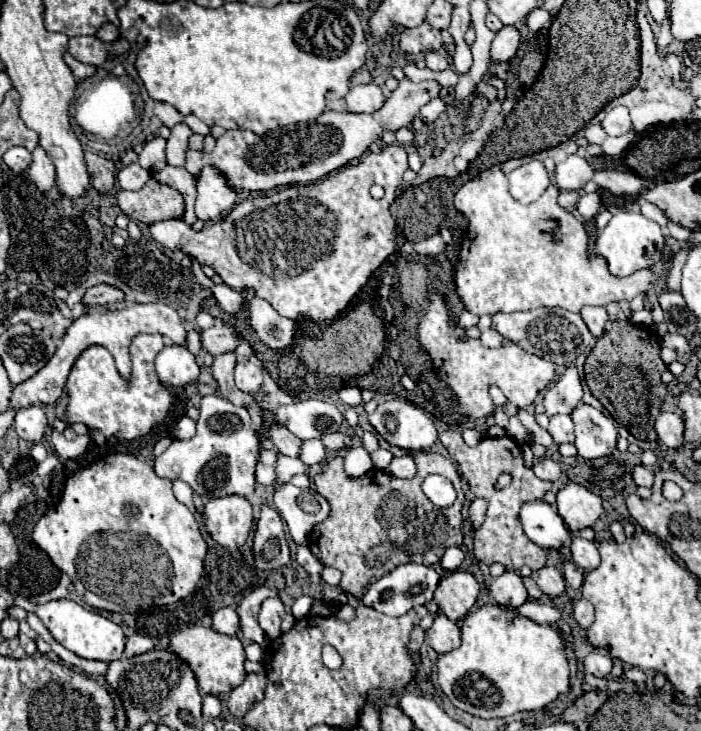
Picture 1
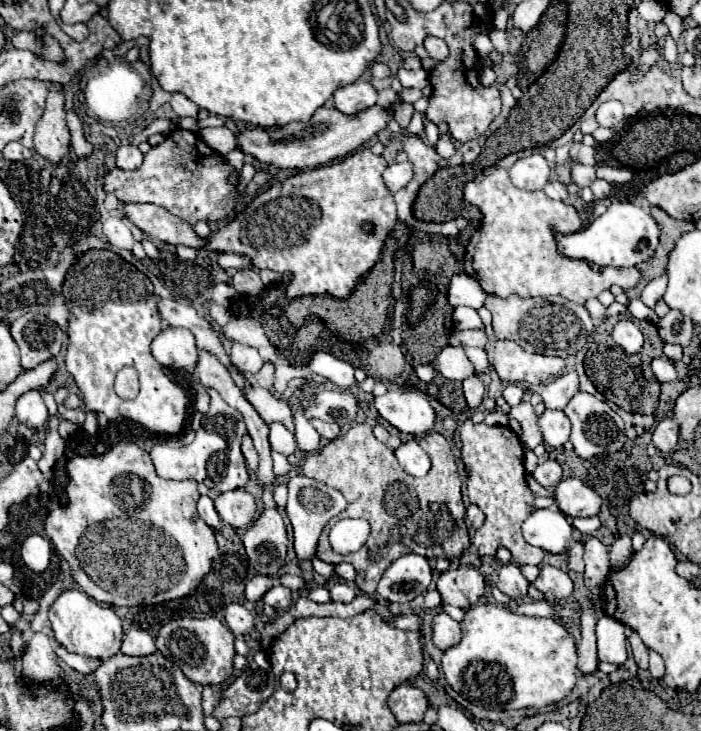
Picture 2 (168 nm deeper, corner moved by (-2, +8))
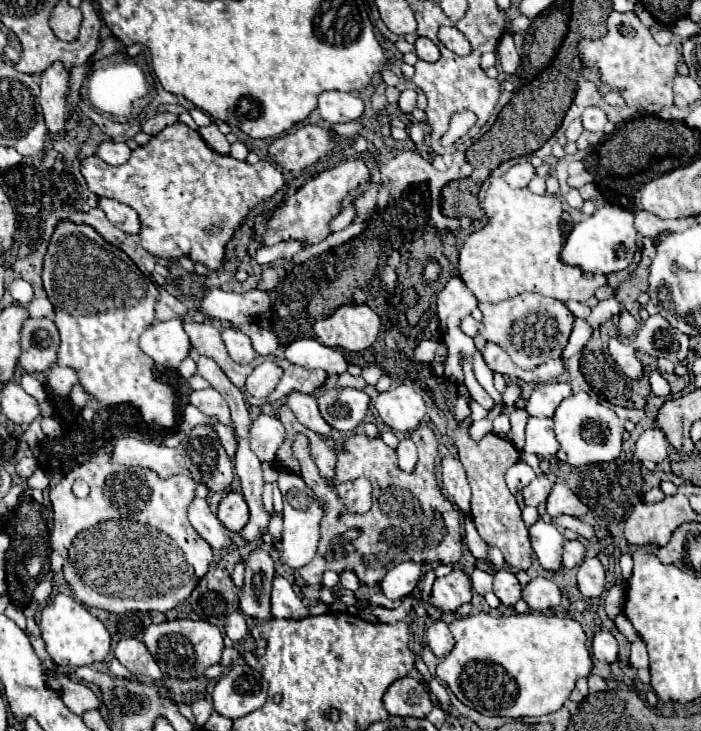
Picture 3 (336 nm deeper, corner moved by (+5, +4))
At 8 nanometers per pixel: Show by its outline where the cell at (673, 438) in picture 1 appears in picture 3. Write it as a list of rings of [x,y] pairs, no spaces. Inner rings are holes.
[[[660,428],[646,430],[636,442],[636,458],[652,460],[656,464],[664,462],[668,456],[668,440]]]

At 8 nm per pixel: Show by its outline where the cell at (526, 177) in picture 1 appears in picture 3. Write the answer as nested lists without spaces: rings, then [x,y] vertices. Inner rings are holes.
[[[520,162],[520,164],[514,164],[506,174],[504,174],[504,180],[512,186],[512,188],[524,188],[528,186],[528,182],[536,176],[536,168],[530,164],[530,162]]]

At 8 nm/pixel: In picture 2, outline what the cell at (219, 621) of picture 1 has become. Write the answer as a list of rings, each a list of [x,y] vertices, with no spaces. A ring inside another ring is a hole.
[[[231,604],[225,608],[225,622],[237,638],[247,636],[253,630],[253,614],[241,604]]]

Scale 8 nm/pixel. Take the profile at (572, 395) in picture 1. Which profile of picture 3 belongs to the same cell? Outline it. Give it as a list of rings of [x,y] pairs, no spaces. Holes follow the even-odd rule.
[[[548,382],[534,388],[530,400],[528,400],[528,414],[530,416],[554,416],[554,410],[558,404],[572,394],[568,382]]]

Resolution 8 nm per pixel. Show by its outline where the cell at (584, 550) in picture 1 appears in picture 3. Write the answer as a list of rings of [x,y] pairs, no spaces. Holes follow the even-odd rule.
[[[586,558],[578,568],[578,588],[584,598],[600,598],[606,590],[606,574],[604,566],[594,558]]]

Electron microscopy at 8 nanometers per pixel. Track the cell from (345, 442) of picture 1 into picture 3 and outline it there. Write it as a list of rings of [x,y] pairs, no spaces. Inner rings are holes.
[[[292,392],[288,396],[288,402],[296,402],[292,404],[292,412],[298,418],[298,422],[302,422],[306,428],[310,428],[316,434],[328,436],[330,434],[330,426],[324,422],[324,418],[320,416],[316,398],[312,398],[310,394],[300,394],[300,392]]]

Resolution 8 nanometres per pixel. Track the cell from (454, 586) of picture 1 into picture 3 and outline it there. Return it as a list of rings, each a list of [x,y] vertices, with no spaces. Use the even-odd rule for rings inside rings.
[[[454,570],[448,576],[434,580],[430,602],[442,612],[454,612],[458,606],[470,600],[472,600],[472,584],[462,570]]]

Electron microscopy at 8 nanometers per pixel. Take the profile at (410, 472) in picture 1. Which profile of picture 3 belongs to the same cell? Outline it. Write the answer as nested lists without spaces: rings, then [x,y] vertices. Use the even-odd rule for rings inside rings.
[[[406,438],[396,448],[398,466],[405,472],[412,472],[418,461],[417,448],[413,440]]]

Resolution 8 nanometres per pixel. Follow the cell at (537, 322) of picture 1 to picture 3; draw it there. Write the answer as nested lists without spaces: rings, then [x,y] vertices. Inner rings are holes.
[[[520,294],[512,300],[504,300],[500,304],[488,304],[480,302],[478,308],[484,314],[484,338],[488,342],[494,342],[502,346],[516,366],[530,370],[536,368],[552,358],[560,358],[562,350],[568,344],[574,316],[568,312],[568,308],[554,298],[544,298],[538,294]]]

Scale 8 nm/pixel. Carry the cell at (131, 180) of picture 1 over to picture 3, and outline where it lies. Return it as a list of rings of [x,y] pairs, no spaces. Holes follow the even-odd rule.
[[[108,140],[108,142],[102,142],[98,152],[96,152],[106,164],[112,164],[112,166],[122,166],[128,162],[128,156],[130,156],[130,148],[126,146],[126,142],[114,142],[114,140]]]

